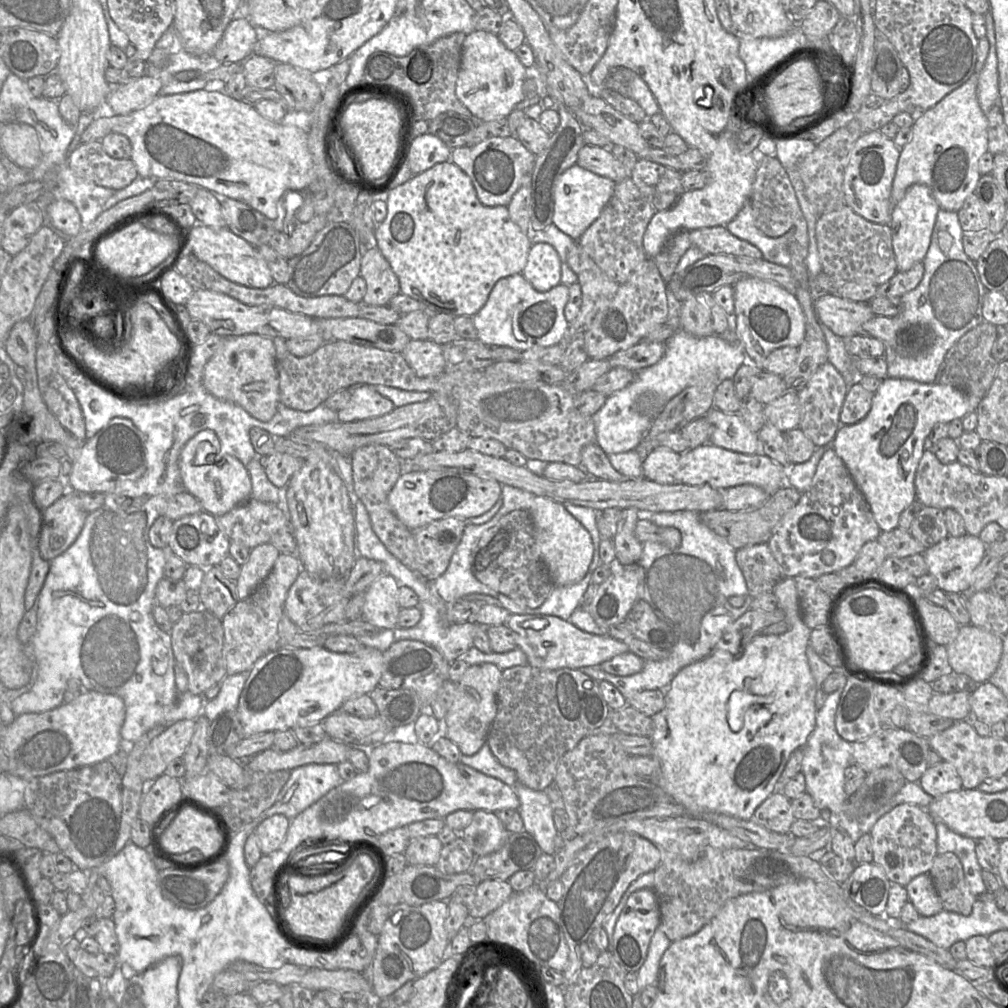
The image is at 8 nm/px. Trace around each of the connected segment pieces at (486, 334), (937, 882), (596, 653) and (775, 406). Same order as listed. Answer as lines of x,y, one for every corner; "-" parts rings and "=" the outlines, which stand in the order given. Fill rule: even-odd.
522,273
501,278
492,288
485,305
472,316
477,339
487,346
506,346
519,351
562,343
569,330
564,315
568,299
569,287
562,283
546,292
539,292
=
954,853
937,854
929,876
943,910
963,916
971,913
975,897
969,891
962,864
=
511,613
506,625
515,632
516,645
526,654
527,664
539,669
579,669
583,666
598,665
616,655
630,651
629,646
621,640
608,634
588,633
569,620
554,615
=
785,392
765,404
764,415
766,423
772,424
782,432
797,428
800,421
798,392

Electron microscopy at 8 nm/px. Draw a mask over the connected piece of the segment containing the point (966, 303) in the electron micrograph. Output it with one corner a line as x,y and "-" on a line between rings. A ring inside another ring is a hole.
940,209
931,235
928,251
922,260
924,275
920,283
900,297
902,310
898,316
907,324
924,325
934,334
933,343
916,355
901,355
886,346
884,357
889,378
911,379
933,383
948,350
969,330
985,321
982,314
983,301
988,288
982,283
975,263
965,254
962,230
957,212
-
946,230
953,237
949,252
944,253
938,245
938,232

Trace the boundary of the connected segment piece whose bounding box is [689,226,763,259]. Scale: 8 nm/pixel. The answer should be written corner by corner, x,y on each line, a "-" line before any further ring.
726,226
696,229
689,234
692,246
697,247
705,256
722,254
763,259
756,246
734,236

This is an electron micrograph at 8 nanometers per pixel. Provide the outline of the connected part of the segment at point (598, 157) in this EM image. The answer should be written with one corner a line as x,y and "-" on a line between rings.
585,144
578,153
576,164
616,183
630,176
630,172
613,156
609,148

